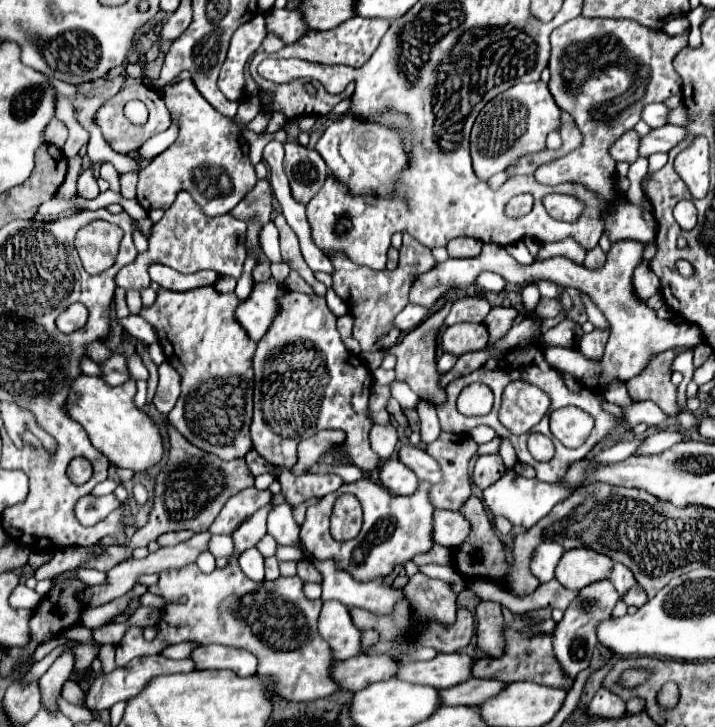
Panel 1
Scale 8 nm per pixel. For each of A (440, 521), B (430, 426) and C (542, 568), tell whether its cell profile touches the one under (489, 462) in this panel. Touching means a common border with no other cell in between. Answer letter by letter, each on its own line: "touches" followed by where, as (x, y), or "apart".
A: apart
B: apart
C: apart

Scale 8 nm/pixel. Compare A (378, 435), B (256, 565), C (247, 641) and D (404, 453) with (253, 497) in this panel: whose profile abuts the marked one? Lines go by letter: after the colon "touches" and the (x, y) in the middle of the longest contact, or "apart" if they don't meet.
A: apart
B: apart
C: touches (249, 516)
D: apart

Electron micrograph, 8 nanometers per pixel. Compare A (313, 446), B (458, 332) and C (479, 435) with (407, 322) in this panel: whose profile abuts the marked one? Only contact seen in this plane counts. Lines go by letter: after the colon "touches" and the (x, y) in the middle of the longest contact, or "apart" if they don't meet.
A: apart
B: apart
C: apart

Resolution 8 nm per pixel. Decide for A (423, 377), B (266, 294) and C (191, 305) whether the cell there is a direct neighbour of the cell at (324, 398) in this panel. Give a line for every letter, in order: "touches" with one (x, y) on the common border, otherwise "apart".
A: touches (365, 363)
B: touches (274, 317)
C: touches (252, 396)

